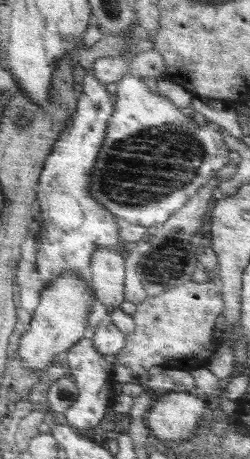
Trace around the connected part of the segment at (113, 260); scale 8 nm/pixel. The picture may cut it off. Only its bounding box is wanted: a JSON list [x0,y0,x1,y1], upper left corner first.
[87,246,125,314]

